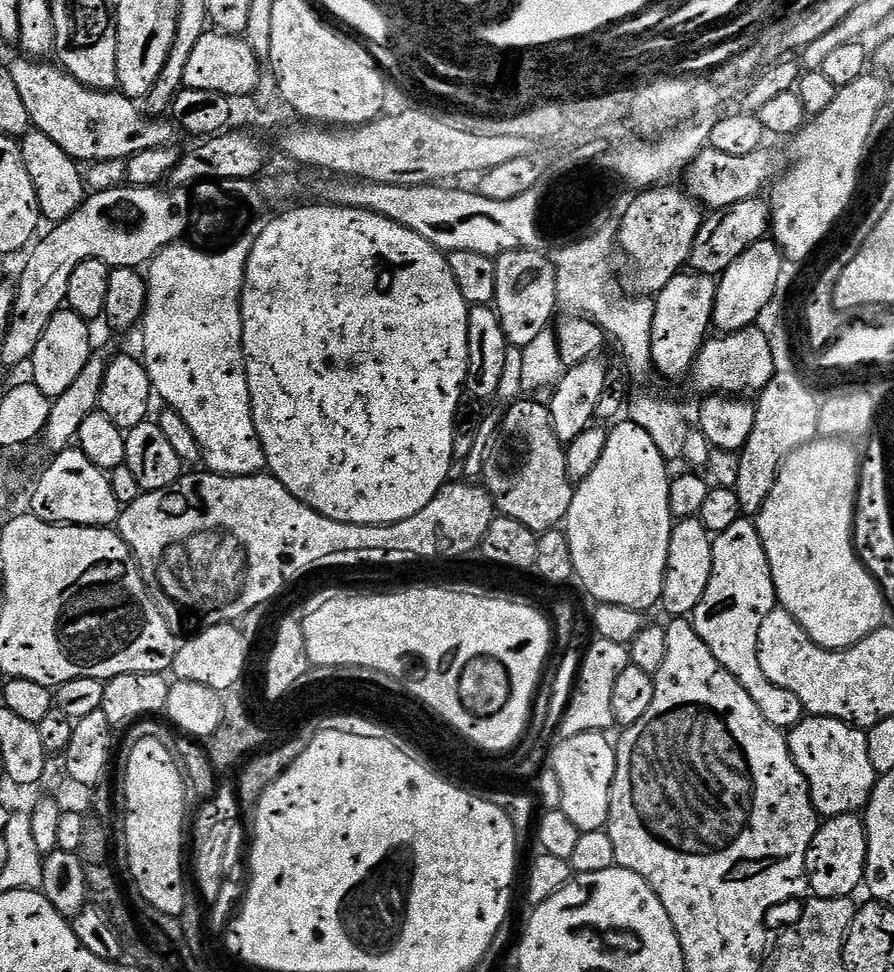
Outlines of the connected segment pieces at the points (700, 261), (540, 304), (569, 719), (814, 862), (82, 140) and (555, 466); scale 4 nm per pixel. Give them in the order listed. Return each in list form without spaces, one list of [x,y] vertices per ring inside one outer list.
[[[753,198],[734,202],[734,206],[717,208],[705,215],[704,225],[698,230],[698,238],[694,238],[694,246],[690,250],[688,264],[691,271],[719,278],[730,266],[730,262],[734,262],[741,254],[746,254],[754,242],[765,239],[770,232],[770,208],[762,201],[763,199]]]
[[[530,248],[504,252],[495,257],[495,262],[498,270],[498,290],[494,307],[500,316],[502,330],[513,349],[527,349],[528,344],[538,338],[538,334],[549,331],[553,323],[552,315],[558,312],[556,265],[549,257],[547,260],[540,250]]]
[[[599,638],[584,652],[580,660],[580,673],[576,676],[576,685],[572,688],[572,697],[564,708],[564,717],[560,720],[560,740],[574,738],[574,734],[587,732],[607,733],[614,725],[613,695],[618,682],[618,674],[626,670],[630,662],[628,645],[618,642],[606,642]]]
[[[859,815],[829,816],[817,827],[814,838],[810,842],[810,850],[806,854],[806,870],[808,871],[808,887],[813,897],[822,900],[833,900],[839,896],[851,897],[856,887],[864,884],[864,867],[868,861],[868,831]]]
[[[19,59],[10,65],[10,71],[26,106],[26,114],[30,114],[32,119],[32,128],[46,134],[50,142],[58,142],[58,146],[62,146],[73,160],[123,160],[142,150],[167,148],[175,141],[172,139],[178,135],[177,129],[167,119],[145,114],[141,105],[123,92],[99,92],[82,86],[82,82],[69,76],[55,63]]]
[[[524,398],[504,412],[500,430],[496,434],[496,445],[486,461],[482,477],[483,487],[487,488],[496,504],[496,511],[514,522],[522,522],[534,533],[549,532],[551,528],[560,528],[567,521],[570,502],[574,491],[574,481],[566,474],[566,444],[559,440],[552,425],[551,410],[547,403],[539,404],[536,398]]]

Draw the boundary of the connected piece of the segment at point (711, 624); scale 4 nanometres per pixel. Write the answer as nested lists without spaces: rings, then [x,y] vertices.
[[[741,518],[734,526],[715,533],[710,582],[706,582],[706,594],[702,594],[702,602],[698,602],[691,614],[692,625],[698,638],[710,646],[710,654],[714,654],[720,665],[740,683],[742,690],[754,698],[754,706],[762,710],[762,718],[766,718],[770,726],[791,730],[806,715],[802,702],[798,702],[798,697],[790,694],[790,690],[774,686],[758,662],[758,630],[762,622],[766,622],[766,614],[777,606],[770,562],[755,523]]]

